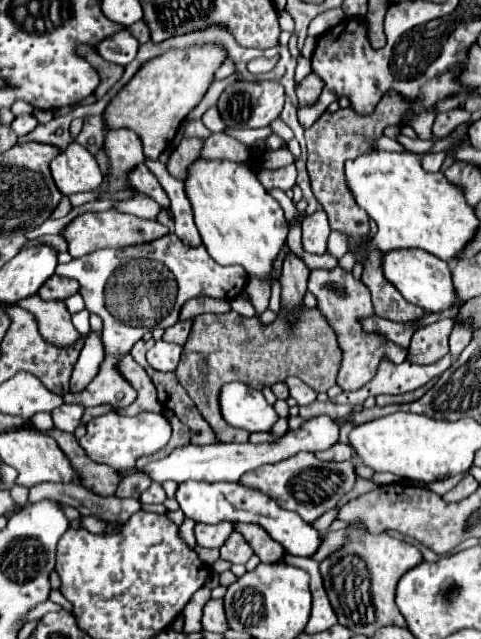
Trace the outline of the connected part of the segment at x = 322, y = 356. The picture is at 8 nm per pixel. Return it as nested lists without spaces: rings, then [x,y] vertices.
[[[303,308],[295,330],[289,330],[283,314],[269,326],[259,320],[241,318],[237,312],[225,314],[199,314],[193,320],[191,334],[183,346],[181,362],[175,370],[179,384],[187,390],[201,416],[211,424],[219,442],[245,442],[249,432],[229,426],[217,410],[217,390],[225,382],[245,382],[251,388],[265,388],[287,376],[301,378],[307,386],[317,392],[327,392],[337,384],[337,374],[341,368],[343,350],[339,346],[337,334],[327,322],[327,318],[317,308]]]

